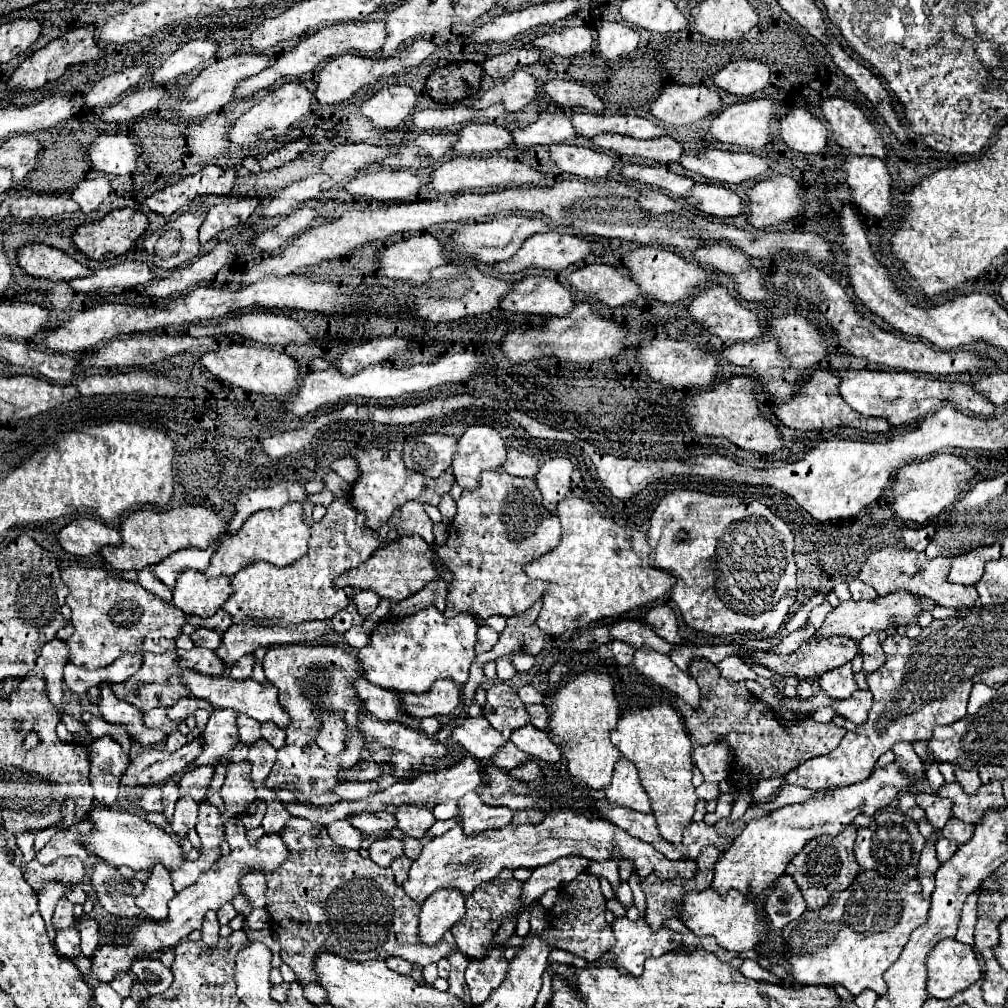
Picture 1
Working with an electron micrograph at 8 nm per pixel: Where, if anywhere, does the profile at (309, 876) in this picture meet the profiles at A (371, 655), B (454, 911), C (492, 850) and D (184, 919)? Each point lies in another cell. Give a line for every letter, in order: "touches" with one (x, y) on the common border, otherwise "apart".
A: apart
B: touches (418, 931)
C: touches (409, 896)
D: touches (285, 859)

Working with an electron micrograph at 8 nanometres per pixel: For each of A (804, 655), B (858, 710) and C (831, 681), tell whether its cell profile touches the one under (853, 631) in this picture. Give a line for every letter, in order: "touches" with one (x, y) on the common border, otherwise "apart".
A: touches (837, 636)
B: apart
C: apart

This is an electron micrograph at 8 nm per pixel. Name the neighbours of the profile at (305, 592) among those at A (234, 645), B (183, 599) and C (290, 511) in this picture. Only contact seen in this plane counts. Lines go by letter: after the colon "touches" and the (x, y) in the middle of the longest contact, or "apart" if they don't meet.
A: touches (280, 622)
B: touches (232, 592)
C: touches (277, 565)

